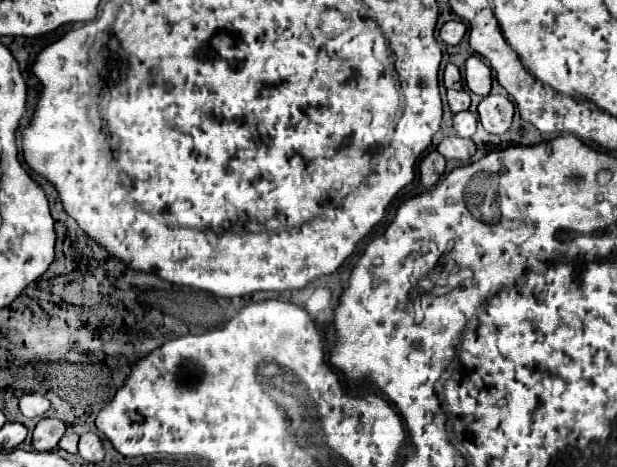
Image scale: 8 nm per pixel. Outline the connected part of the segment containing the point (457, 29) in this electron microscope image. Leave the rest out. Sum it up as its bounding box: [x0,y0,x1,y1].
[439,22,465,46]

